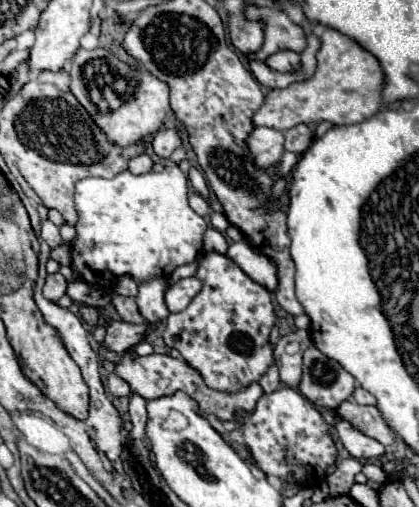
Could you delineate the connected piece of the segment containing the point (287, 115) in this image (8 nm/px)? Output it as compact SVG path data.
M327 28L321 36L321 50L317 54L317 72L305 82L293 82L283 90L271 90L263 106L253 116L255 126L269 126L275 130L289 130L297 124L331 122L335 126L357 124L371 118L381 108L381 92L385 88L385 74L379 60L359 46L353 38L339 30Z

